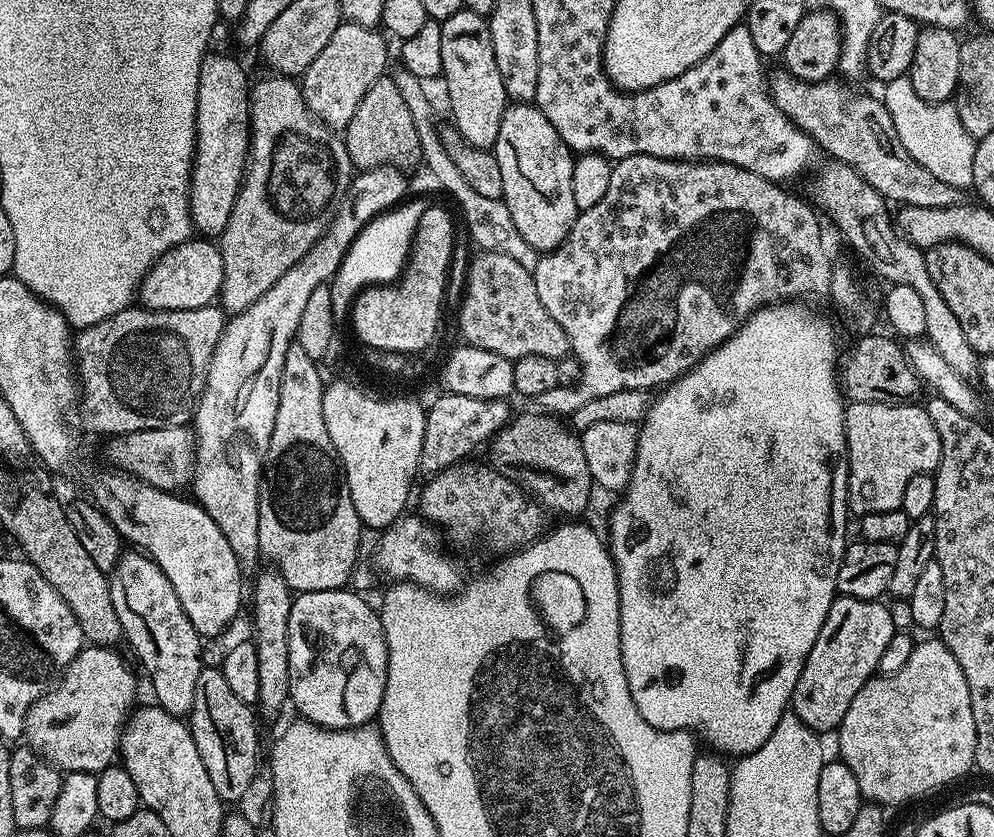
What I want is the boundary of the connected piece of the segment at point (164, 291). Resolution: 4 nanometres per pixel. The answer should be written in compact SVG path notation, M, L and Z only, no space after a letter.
M190 238L154 262L140 283L139 303L154 310L198 310L209 307L220 295L223 273L219 247L208 238Z

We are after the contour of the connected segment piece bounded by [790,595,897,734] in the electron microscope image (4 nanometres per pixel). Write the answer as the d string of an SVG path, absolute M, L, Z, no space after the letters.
M837 595L830 614L826 614L826 622L822 622L822 630L818 630L814 646L810 646L798 686L794 686L790 705L794 715L817 734L835 733L842 718L846 718L846 710L850 710L850 702L854 702L854 694L877 675L882 653L895 632L892 609L887 603Z

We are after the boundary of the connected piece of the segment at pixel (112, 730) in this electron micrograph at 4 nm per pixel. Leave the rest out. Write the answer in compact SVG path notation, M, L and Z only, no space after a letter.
M85 646L72 660L62 679L30 710L24 719L27 747L34 749L61 773L95 772L113 767L120 733L137 707L136 676L112 646Z

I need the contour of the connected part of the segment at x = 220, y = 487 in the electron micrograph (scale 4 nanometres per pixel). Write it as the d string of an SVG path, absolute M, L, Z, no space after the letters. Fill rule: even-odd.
M384 164L381 168L365 168L353 175L350 186L346 190L343 202L338 206L328 231L310 246L308 253L298 261L258 302L246 306L246 310L235 313L225 323L224 333L220 336L218 346L212 355L212 361L206 374L204 392L196 403L194 413L195 431L195 469L194 499L200 507L214 518L218 530L226 534L226 542L230 542L230 550L234 550L234 558L238 558L238 566L245 577L255 577L262 564L260 547L258 546L258 494L260 493L260 474L264 470L264 451L270 444L270 434L274 428L274 414L278 412L278 386L282 382L282 362L289 345L296 338L298 322L302 319L302 309L318 286L328 284L339 270L340 263L346 258L356 235L371 220L388 209L394 208L405 199L404 191L408 188L408 180L399 172L399 167Z

